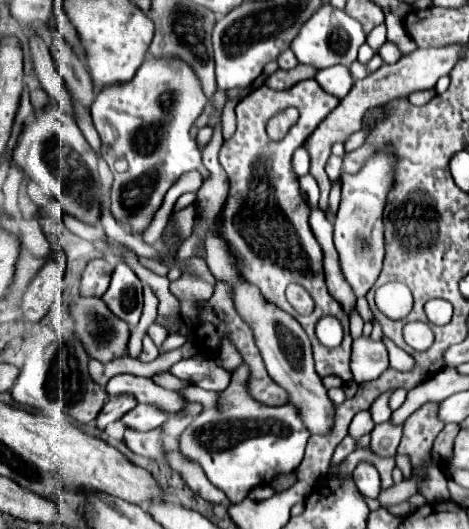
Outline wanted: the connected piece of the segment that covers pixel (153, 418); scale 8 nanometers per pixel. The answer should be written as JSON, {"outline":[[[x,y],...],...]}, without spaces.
{"outline":[[[139,404],[131,412],[127,412],[121,418],[121,422],[127,428],[139,430],[139,432],[149,432],[149,430],[153,430],[153,428],[157,428],[157,426],[161,426],[165,422],[165,414],[161,410],[157,410],[155,406]]]}

